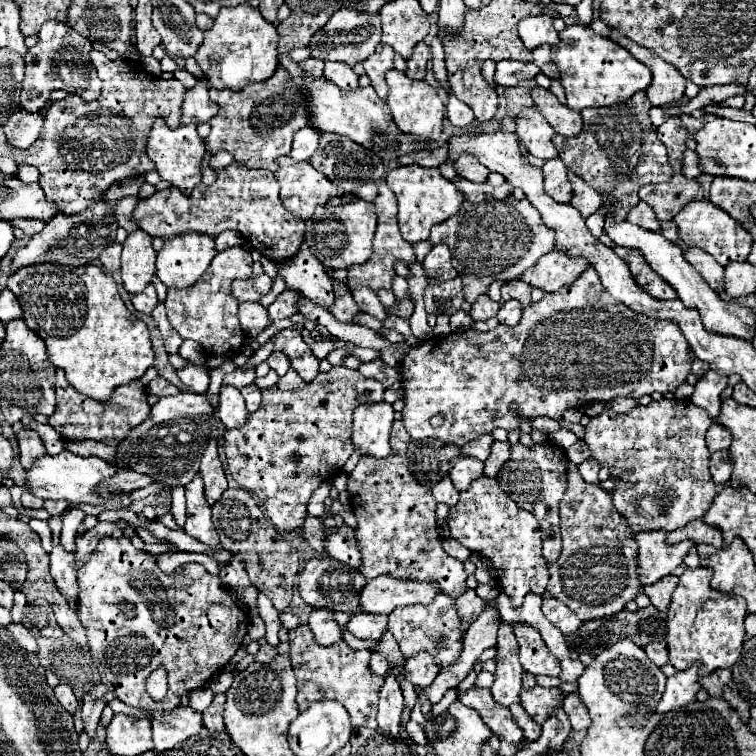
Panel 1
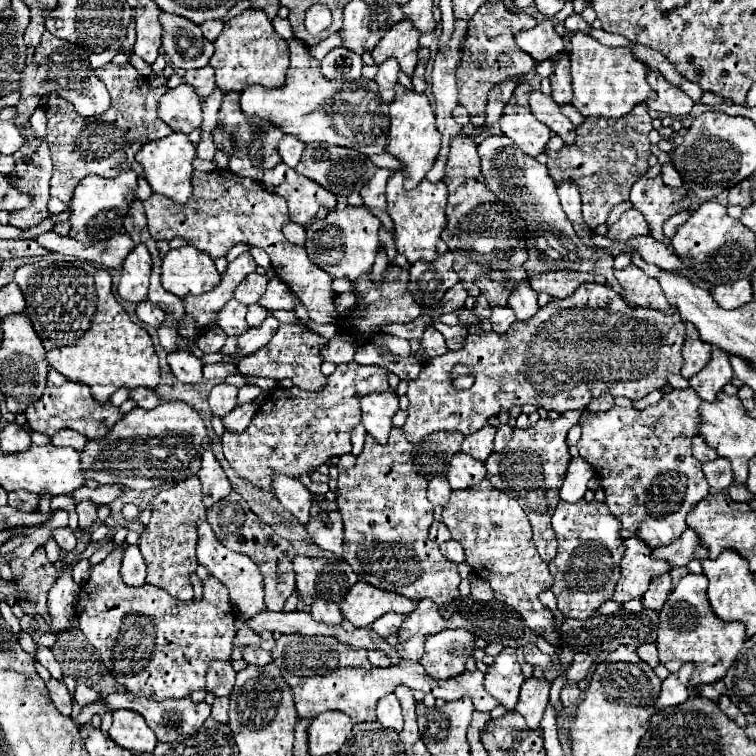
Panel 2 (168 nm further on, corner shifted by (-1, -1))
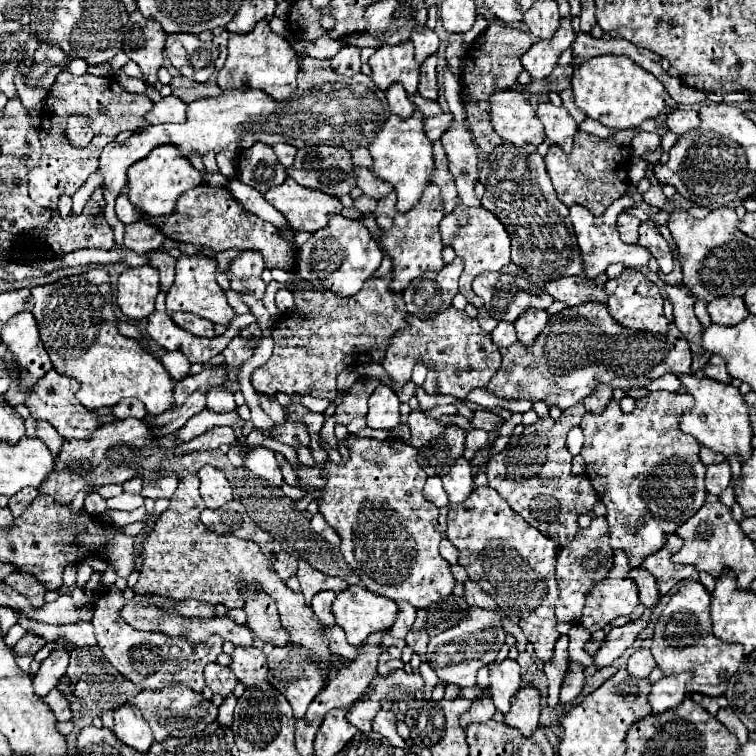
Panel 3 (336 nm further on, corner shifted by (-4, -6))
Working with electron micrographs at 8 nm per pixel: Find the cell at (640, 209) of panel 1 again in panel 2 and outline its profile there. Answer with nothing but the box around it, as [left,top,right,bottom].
[606,208,650,242]

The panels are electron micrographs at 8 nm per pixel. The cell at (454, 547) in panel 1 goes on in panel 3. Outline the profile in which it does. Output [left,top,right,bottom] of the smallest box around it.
[439,539,457,565]

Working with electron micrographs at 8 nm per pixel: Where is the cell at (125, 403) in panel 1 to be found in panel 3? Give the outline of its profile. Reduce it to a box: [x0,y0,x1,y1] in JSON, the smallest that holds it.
[25,369,101,439]

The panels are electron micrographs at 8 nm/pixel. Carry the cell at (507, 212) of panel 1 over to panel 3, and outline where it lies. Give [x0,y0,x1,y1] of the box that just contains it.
[441,205,511,307]

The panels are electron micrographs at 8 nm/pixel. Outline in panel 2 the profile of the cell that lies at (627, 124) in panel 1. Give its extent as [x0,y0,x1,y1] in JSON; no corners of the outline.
[548,102,652,230]

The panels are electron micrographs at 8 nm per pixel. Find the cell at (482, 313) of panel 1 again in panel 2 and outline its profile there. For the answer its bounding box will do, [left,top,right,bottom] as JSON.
[472,294,492,320]

